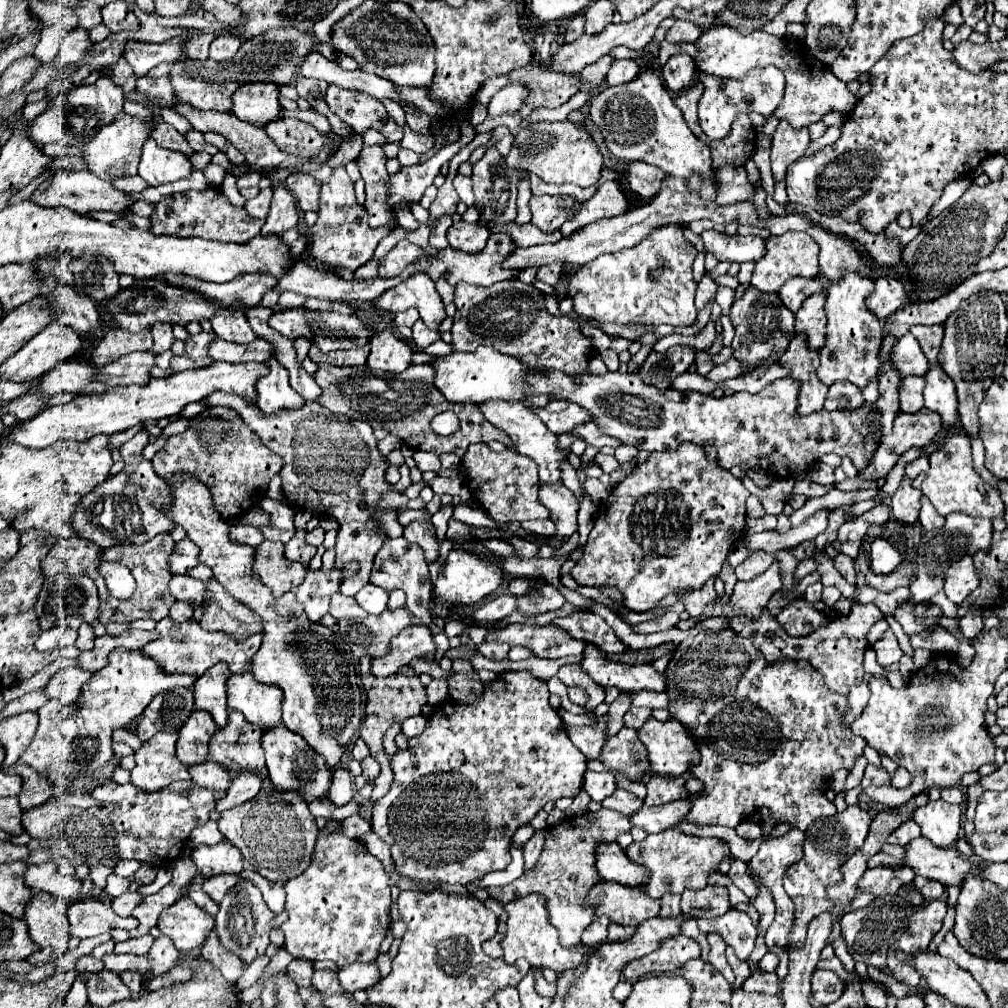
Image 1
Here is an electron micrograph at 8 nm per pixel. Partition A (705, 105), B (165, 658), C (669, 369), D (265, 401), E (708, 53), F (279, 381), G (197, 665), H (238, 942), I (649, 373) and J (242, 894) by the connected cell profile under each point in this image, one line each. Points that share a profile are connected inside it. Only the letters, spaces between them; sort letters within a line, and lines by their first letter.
A
B G
C I
D F
E
H J

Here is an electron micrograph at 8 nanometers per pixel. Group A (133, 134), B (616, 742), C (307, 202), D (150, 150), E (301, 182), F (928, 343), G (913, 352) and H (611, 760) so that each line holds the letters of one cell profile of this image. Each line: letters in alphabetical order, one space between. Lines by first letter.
A
B H
C E
D
F
G

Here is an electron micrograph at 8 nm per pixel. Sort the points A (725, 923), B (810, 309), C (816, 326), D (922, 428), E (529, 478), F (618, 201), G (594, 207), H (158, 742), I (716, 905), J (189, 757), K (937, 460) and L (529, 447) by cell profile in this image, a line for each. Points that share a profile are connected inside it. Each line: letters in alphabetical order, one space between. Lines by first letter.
A
B C
D
E
F G
H
I
J
K
L

